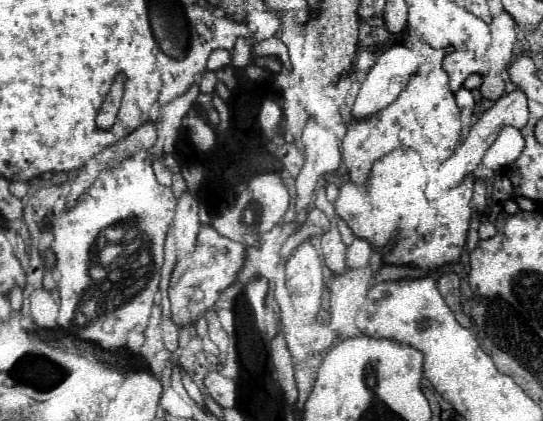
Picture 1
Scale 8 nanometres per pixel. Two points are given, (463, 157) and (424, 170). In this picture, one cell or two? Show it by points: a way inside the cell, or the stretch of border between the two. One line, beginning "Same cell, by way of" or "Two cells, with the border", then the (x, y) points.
Two cells, with the border (438, 195), (436, 198), (428, 198), (426, 192), (429, 189), (429, 185), (435, 181), (439, 167), (445, 161)

